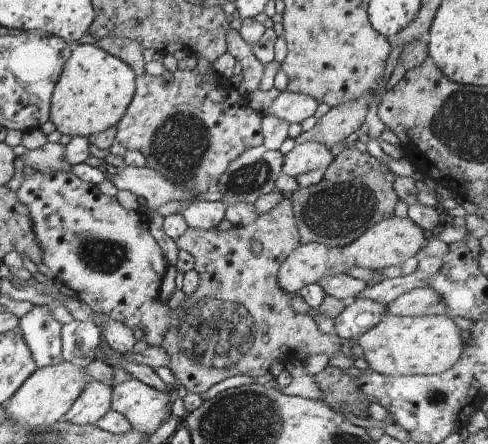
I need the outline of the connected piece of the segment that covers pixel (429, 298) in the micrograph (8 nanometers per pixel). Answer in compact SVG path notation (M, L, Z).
M431 287L416 288L403 294L387 305L387 313L411 317L448 315L445 300Z

